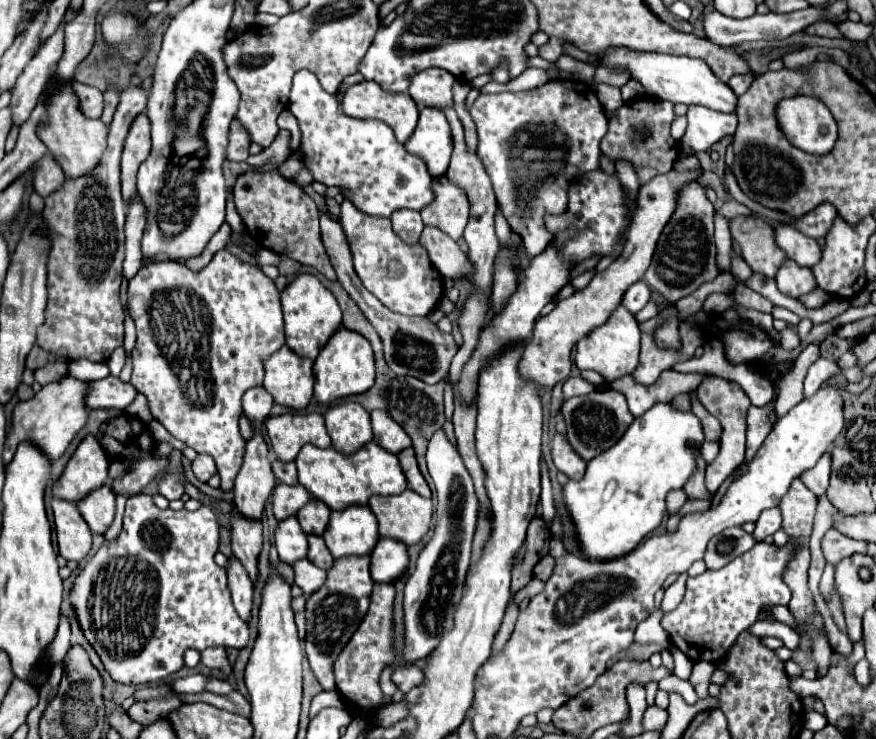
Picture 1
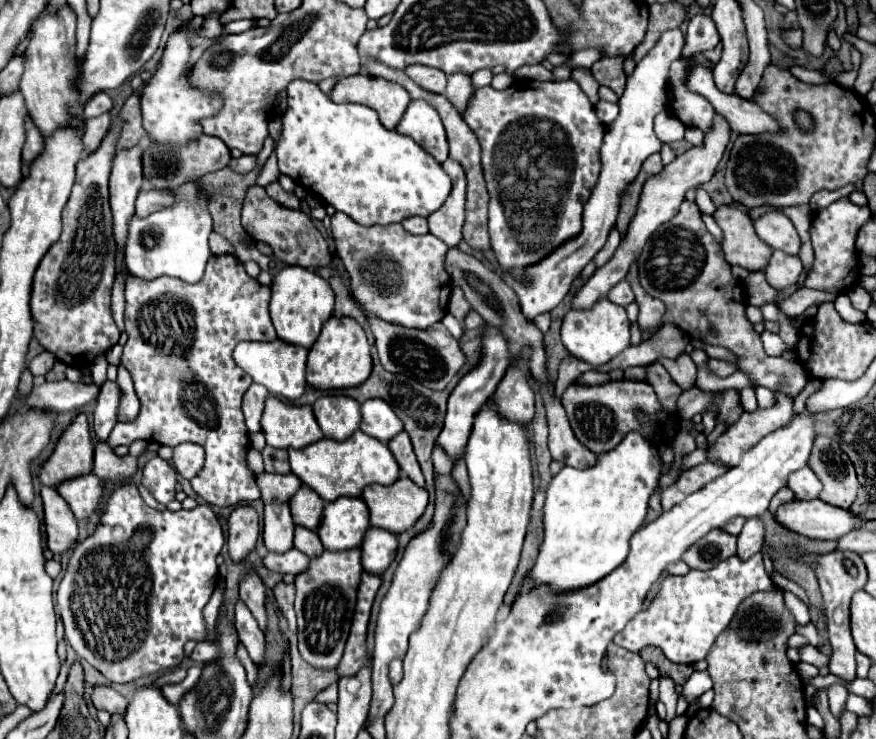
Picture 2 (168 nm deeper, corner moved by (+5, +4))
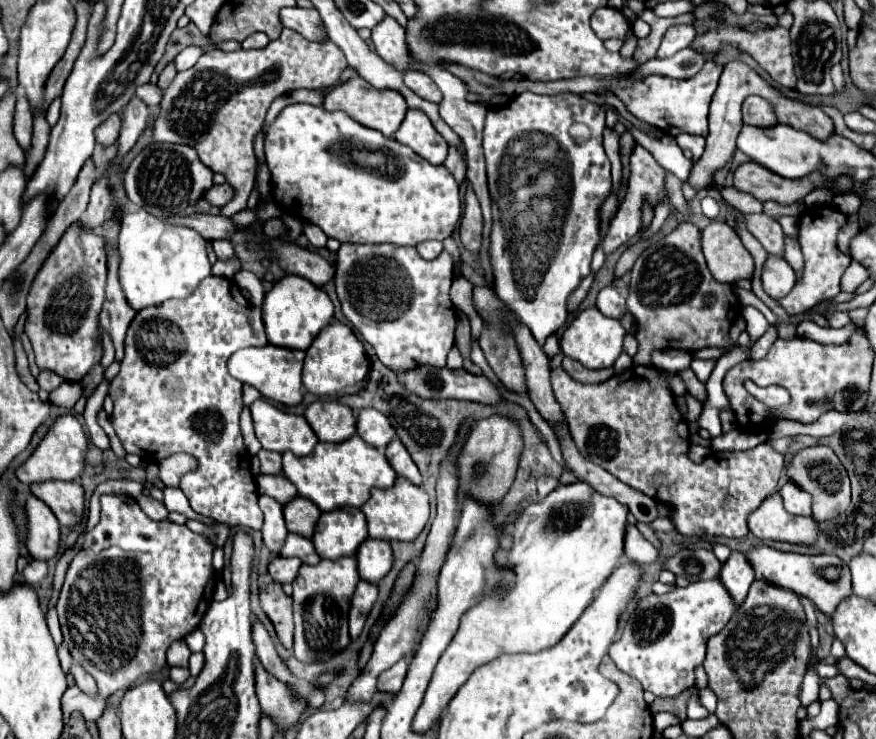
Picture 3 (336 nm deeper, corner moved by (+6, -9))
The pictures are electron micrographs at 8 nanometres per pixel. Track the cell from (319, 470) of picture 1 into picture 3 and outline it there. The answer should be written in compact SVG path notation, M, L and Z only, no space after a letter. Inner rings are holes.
M358 435L340 443L318 443L308 457L296 457L294 453L282 453L282 471L296 485L302 497L308 497L318 505L320 511L332 511L336 507L362 507L372 487L386 489L394 485L396 471L390 467L386 457L370 447Z

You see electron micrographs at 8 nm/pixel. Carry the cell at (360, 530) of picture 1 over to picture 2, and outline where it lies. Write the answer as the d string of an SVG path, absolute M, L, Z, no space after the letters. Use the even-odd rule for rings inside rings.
M337 498L325 504L317 534L325 550L351 550L363 544L369 530L369 508L361 498Z

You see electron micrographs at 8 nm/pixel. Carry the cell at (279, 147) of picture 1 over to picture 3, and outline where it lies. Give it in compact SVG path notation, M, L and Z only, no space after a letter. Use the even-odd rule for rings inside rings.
M222 183L222 185L218 185L218 187L212 187L212 189L204 195L204 199L206 199L210 205L214 205L214 207L222 207L222 205L226 205L226 203L230 201L232 195L234 195L232 187L230 187L228 183Z

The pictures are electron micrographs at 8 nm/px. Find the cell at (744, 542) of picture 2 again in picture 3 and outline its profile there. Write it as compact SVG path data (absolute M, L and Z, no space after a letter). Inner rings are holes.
M734 551L730 555L730 559L724 563L720 571L720 581L724 581L724 587L728 589L728 593L732 593L732 601L736 601L736 607L740 607L754 581L752 567L748 565L744 553Z

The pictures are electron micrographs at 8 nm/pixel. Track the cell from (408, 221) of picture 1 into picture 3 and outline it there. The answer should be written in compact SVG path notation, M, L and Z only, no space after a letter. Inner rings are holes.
M424 241L422 245L418 245L416 247L418 249L418 253L420 253L420 257L424 257L424 259L436 259L440 253L442 253L442 243L440 241Z

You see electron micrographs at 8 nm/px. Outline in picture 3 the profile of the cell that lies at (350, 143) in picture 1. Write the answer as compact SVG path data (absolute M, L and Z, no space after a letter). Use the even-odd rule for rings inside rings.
M308 103L288 105L268 127L264 155L272 175L272 201L284 213L302 223L318 225L326 237L334 237L340 243L394 243L400 247L416 247L430 239L444 241L444 237L456 231L462 215L460 187L444 165L428 163L410 147L386 139L380 131L356 123L342 111L330 113L324 107ZM338 143L342 143L340 149L336 147Z

